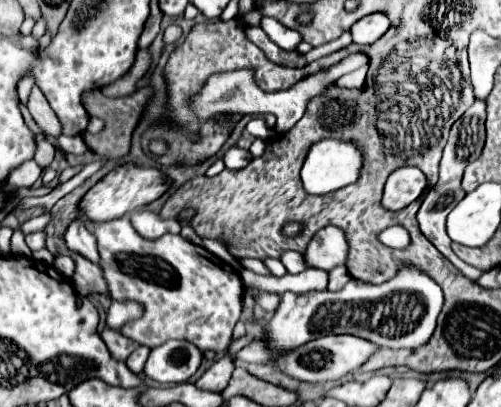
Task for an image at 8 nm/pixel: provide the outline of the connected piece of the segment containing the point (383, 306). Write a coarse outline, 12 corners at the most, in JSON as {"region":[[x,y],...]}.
{"region":[[416,266],[378,286],[282,294],[264,340],[234,358],[328,334],[414,350],[430,340],[442,288]]}

